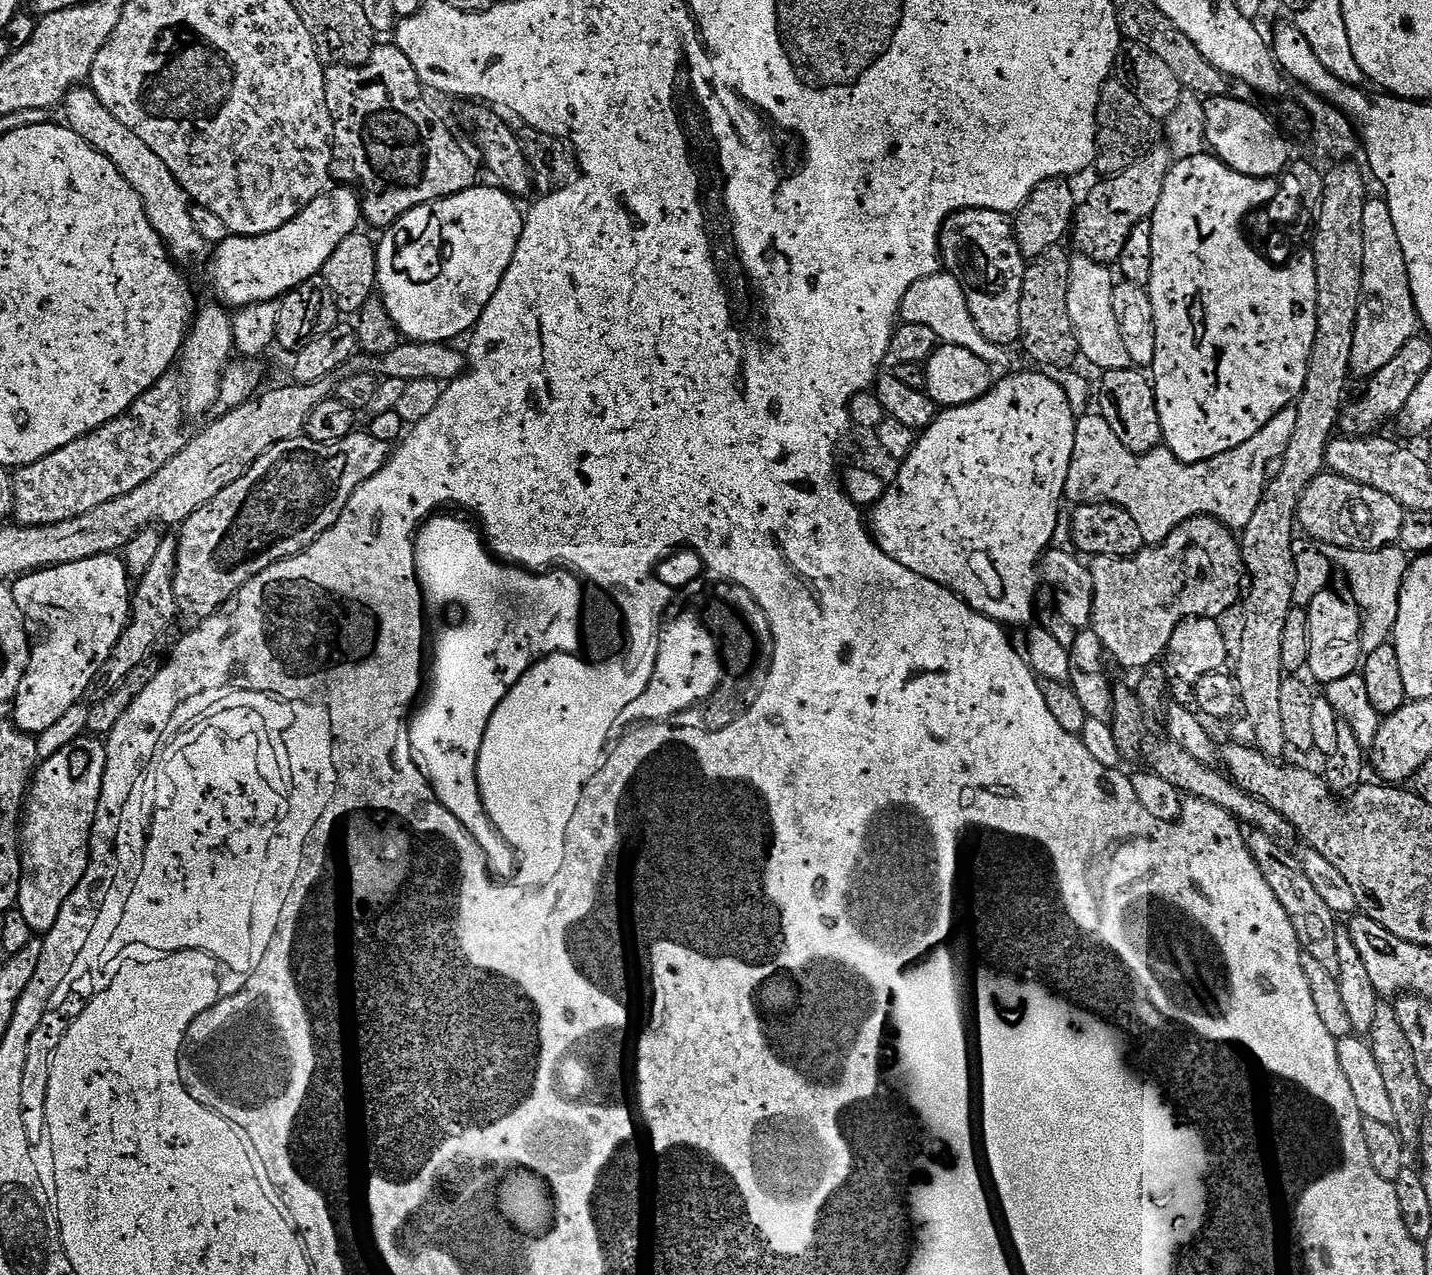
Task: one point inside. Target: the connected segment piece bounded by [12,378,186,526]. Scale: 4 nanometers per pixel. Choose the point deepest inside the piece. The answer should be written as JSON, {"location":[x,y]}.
{"location":[110,461]}

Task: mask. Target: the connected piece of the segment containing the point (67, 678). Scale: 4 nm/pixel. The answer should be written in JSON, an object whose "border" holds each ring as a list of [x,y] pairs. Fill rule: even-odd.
{"border":[[[105,554],[103,556],[95,556],[94,558],[86,558],[82,562],[59,564],[53,568],[42,568],[35,572],[27,573],[19,577],[11,585],[11,591],[13,602],[16,604],[17,611],[23,617],[24,628],[30,641],[30,651],[27,653],[27,667],[24,670],[24,676],[21,678],[21,684],[17,688],[14,699],[14,719],[23,732],[39,734],[50,730],[50,726],[54,726],[54,722],[58,722],[58,718],[62,718],[62,714],[66,714],[66,710],[70,710],[70,706],[81,703],[85,699],[87,690],[92,685],[98,662],[103,662],[110,654],[113,646],[118,642],[118,638],[122,634],[124,625],[130,615],[130,573],[119,555]]]}

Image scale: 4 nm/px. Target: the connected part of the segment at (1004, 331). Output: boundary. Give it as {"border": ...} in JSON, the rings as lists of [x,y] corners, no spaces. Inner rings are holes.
{"border":[[[964,208],[948,216],[946,222],[940,227],[940,259],[943,271],[949,272],[962,288],[962,294],[966,296],[966,306],[970,308],[970,314],[982,330],[982,334],[990,342],[1012,346],[1020,338],[1020,299],[1022,298],[1022,282],[1024,281],[1024,270],[1026,258],[1021,254],[1020,247],[1016,242],[1014,224],[1008,220],[1003,211],[994,208]]]}

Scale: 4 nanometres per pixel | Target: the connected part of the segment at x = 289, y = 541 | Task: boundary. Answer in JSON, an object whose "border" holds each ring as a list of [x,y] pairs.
{"border":[[[353,430],[345,440],[338,442],[314,442],[306,434],[294,434],[290,439],[278,442],[274,446],[270,446],[270,450],[266,450],[266,454],[262,454],[256,461],[249,466],[242,474],[242,478],[238,478],[230,486],[226,486],[217,496],[206,506],[200,509],[185,520],[178,528],[178,539],[176,542],[176,572],[172,582],[175,604],[181,613],[184,612],[188,616],[196,616],[195,618],[211,617],[223,604],[228,603],[228,599],[233,596],[236,591],[244,585],[245,582],[257,576],[262,570],[269,568],[271,564],[276,564],[279,560],[285,560],[287,556],[295,556],[301,551],[302,543],[300,539],[313,528],[313,533],[319,534],[325,528],[332,527],[336,523],[336,517],[343,512],[348,500],[354,494],[354,490],[358,490],[358,486],[362,486],[362,482],[366,482],[374,474],[378,474],[378,470],[382,470],[382,466],[387,464],[390,459],[390,451],[388,452],[388,444],[384,440],[379,440],[376,436],[371,436],[368,432],[360,432],[361,430]]]}

